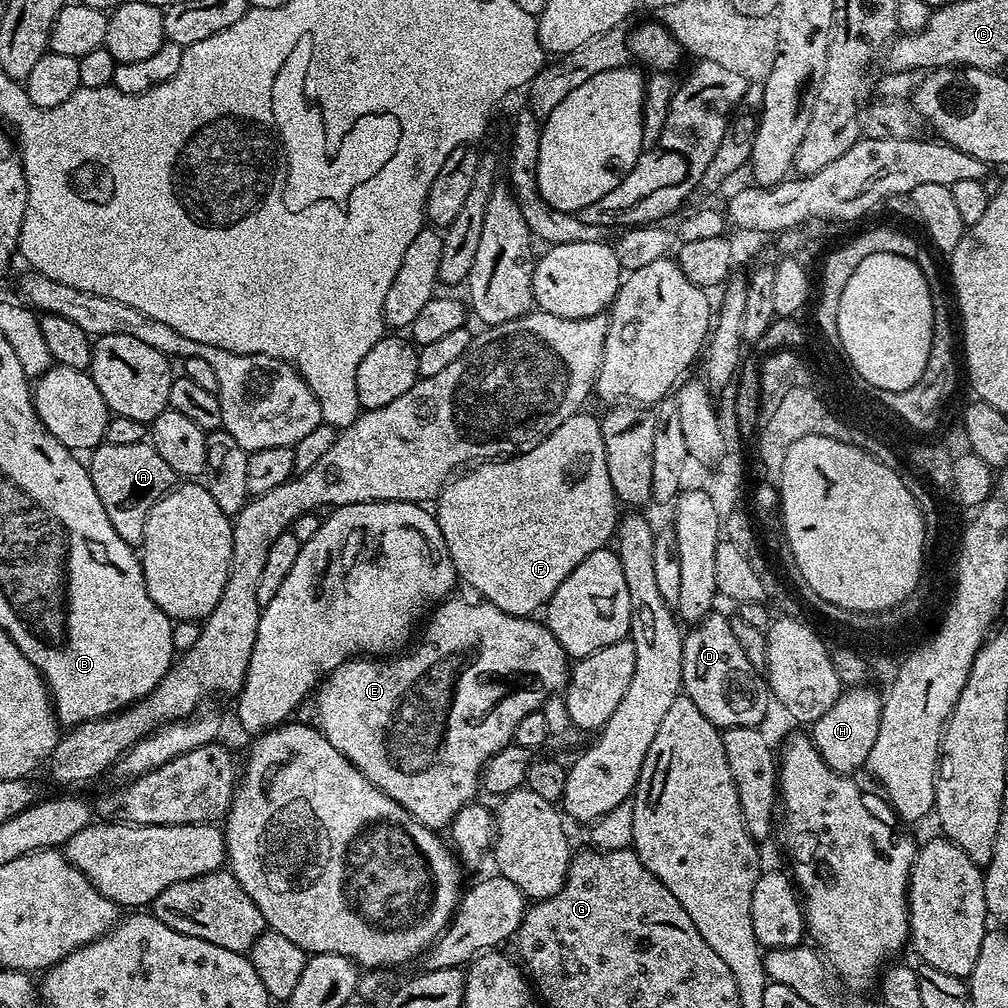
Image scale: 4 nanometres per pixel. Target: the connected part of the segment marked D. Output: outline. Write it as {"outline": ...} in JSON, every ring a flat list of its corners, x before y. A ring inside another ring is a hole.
{"outline":[[709,614,684,632,682,650,682,692,710,718,715,728,760,728,768,716,770,693,765,677,750,666,738,638,734,638,731,619]]}

